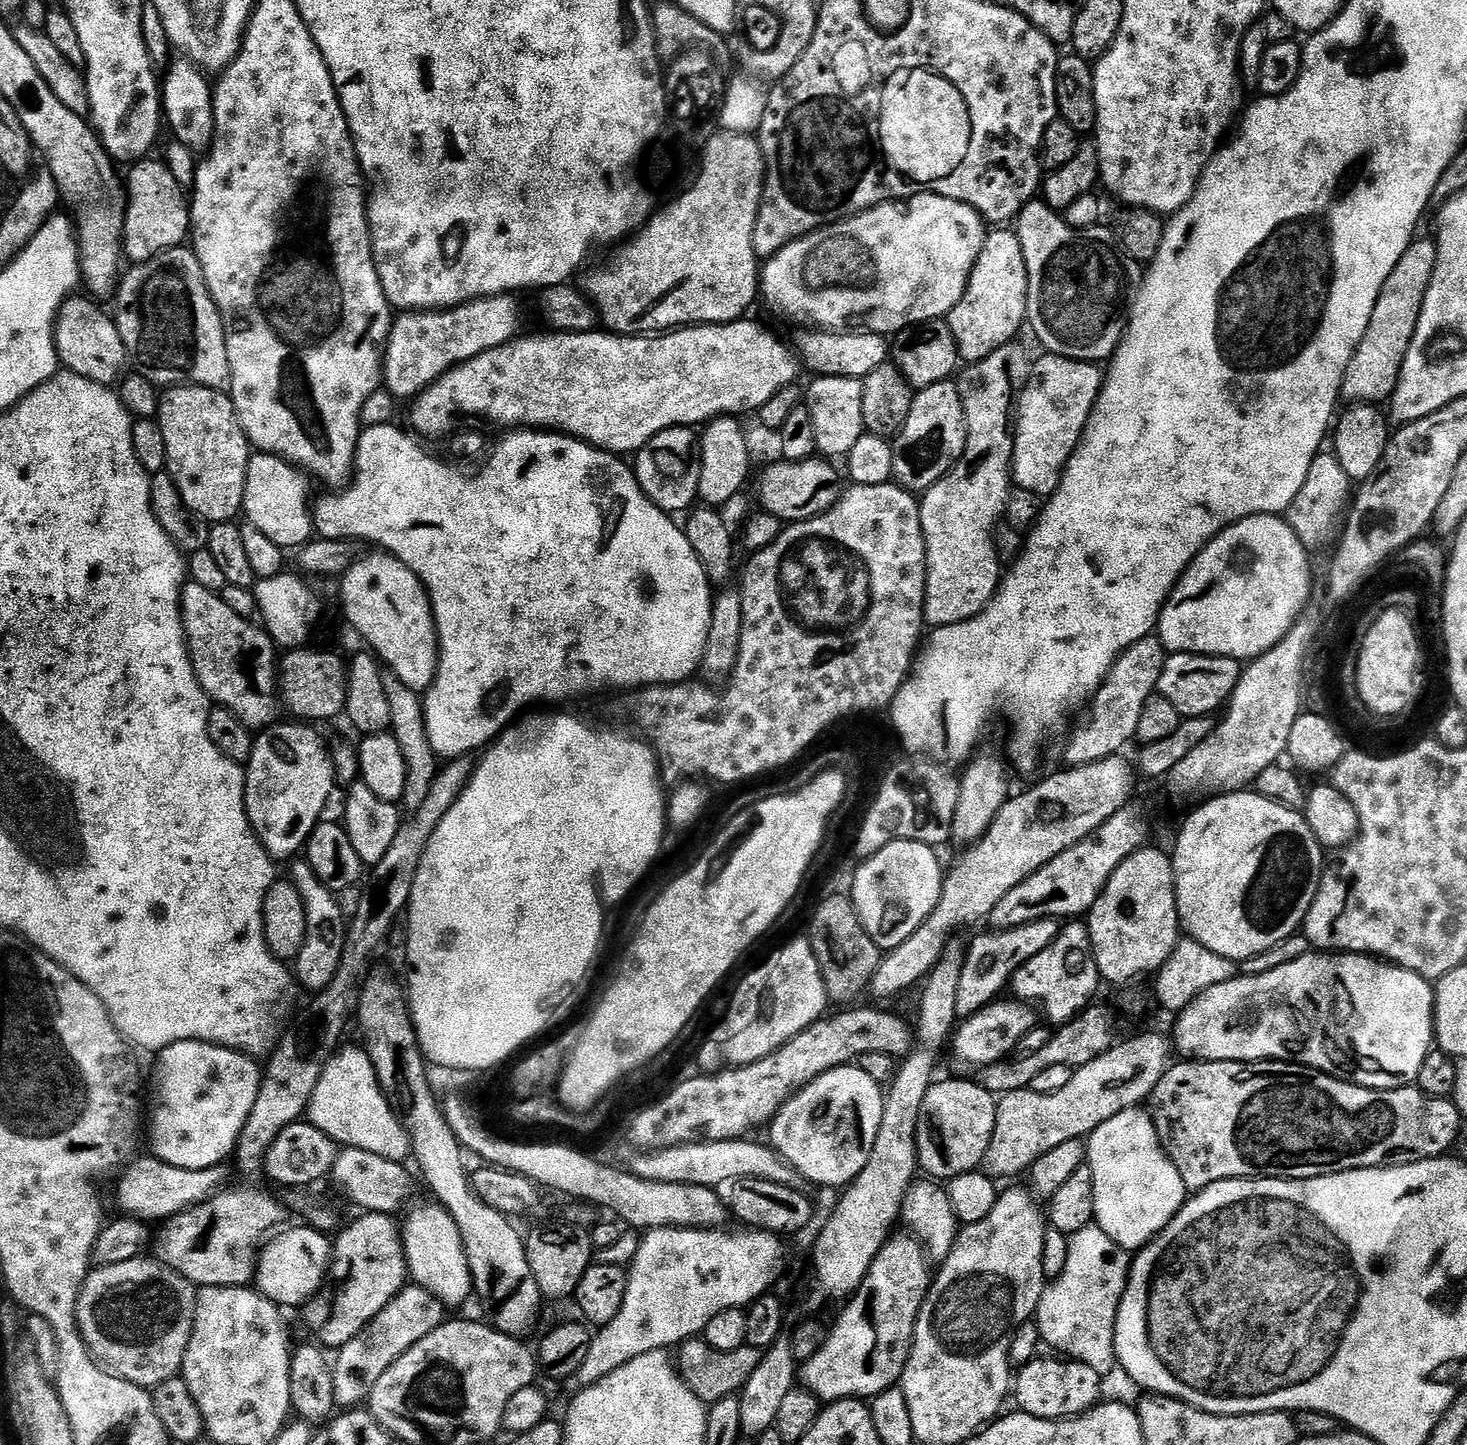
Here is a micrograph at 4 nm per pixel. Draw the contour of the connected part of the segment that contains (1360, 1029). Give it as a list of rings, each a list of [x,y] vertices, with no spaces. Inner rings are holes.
[[[1320,950],[1309,951],[1307,956],[1298,958],[1289,964],[1278,966],[1274,970],[1270,970],[1266,974],[1258,974],[1257,976],[1241,976],[1237,975],[1230,982],[1222,982],[1222,986],[1210,986],[1210,990],[1206,990],[1202,994],[1198,994],[1198,998],[1194,998],[1194,1002],[1190,1002],[1190,1006],[1186,1006],[1184,1011],[1175,1017],[1176,1020],[1176,1040],[1174,1036],[1174,1048],[1181,1052],[1185,1061],[1193,1060],[1289,1060],[1291,1064],[1304,1064],[1308,1068],[1317,1068],[1319,1072],[1325,1072],[1328,1076],[1333,1076],[1335,1080],[1344,1080],[1347,1084],[1357,1084],[1363,1088],[1373,1088],[1379,1092],[1386,1090],[1394,1090],[1395,1088],[1406,1088],[1415,1085],[1418,1078],[1418,1070],[1422,1070],[1422,1062],[1426,1062],[1428,1053],[1434,1048],[1434,1025],[1432,1023],[1432,1006],[1434,1003],[1434,988],[1429,981],[1424,980],[1418,974],[1414,974],[1405,968],[1395,967],[1379,958],[1373,958],[1363,954],[1325,954]]]

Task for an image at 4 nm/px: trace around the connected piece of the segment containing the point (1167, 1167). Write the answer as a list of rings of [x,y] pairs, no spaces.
[[[1140,1106],[1122,1110],[1122,1114],[1114,1114],[1110,1122],[1102,1122],[1102,1126],[1098,1126],[1098,1130],[1087,1137],[1086,1143],[1086,1166],[1094,1174],[1095,1223],[1106,1234],[1110,1234],[1110,1238],[1114,1238],[1118,1246],[1129,1250],[1145,1248],[1180,1213],[1181,1206],[1190,1196],[1188,1188],[1182,1182],[1182,1174],[1178,1174],[1174,1162],[1170,1162],[1160,1145],[1151,1115]]]

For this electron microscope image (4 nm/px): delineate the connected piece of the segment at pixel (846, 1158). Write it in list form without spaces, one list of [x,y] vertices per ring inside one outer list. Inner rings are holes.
[[[858,1066],[835,1068],[822,1074],[814,1082],[810,1082],[797,1092],[779,1112],[770,1125],[772,1131],[771,1147],[780,1153],[789,1164],[798,1162],[800,1175],[811,1184],[840,1184],[847,1186],[862,1174],[870,1154],[874,1150],[872,1124],[882,1126],[882,1110],[884,1109],[885,1093],[881,1085],[870,1078]]]

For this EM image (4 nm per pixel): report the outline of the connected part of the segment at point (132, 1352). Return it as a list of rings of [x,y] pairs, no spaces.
[[[155,1258],[89,1271],[80,1288],[76,1327],[92,1359],[114,1376],[155,1390],[181,1375],[195,1328],[197,1287]]]

